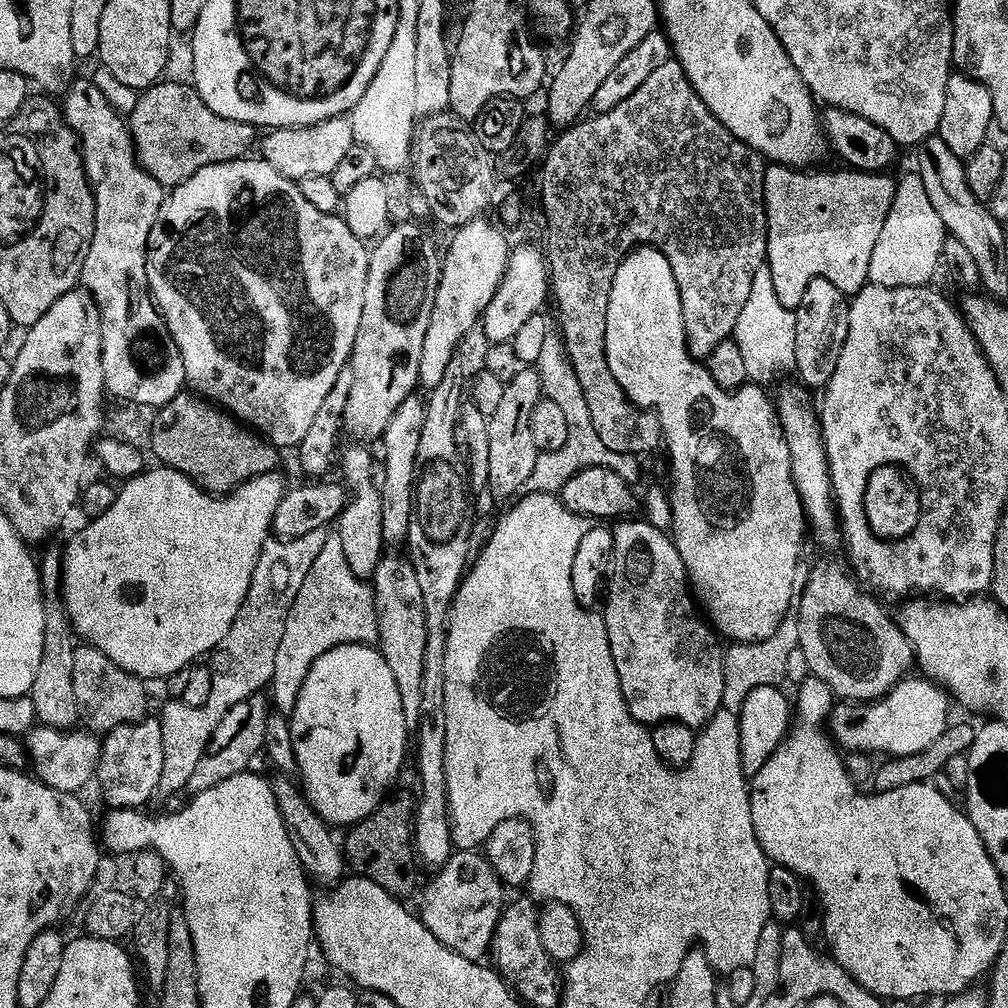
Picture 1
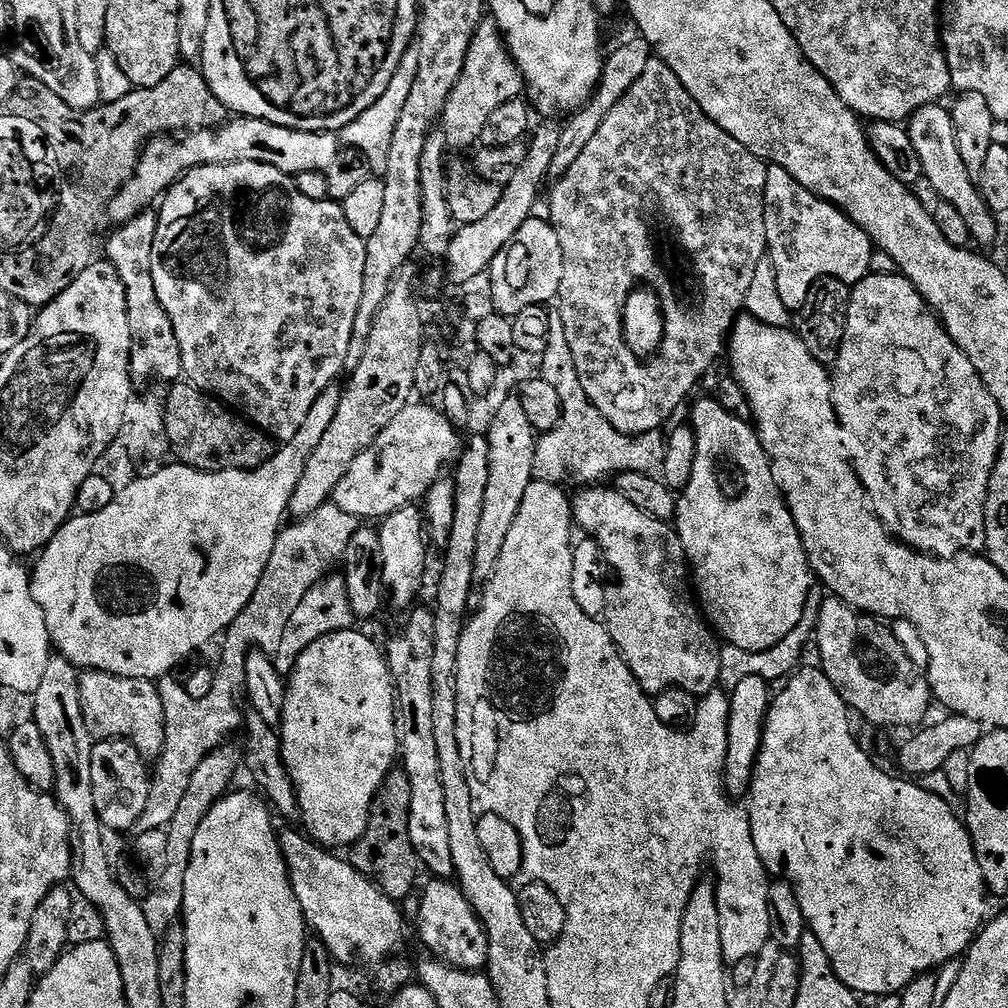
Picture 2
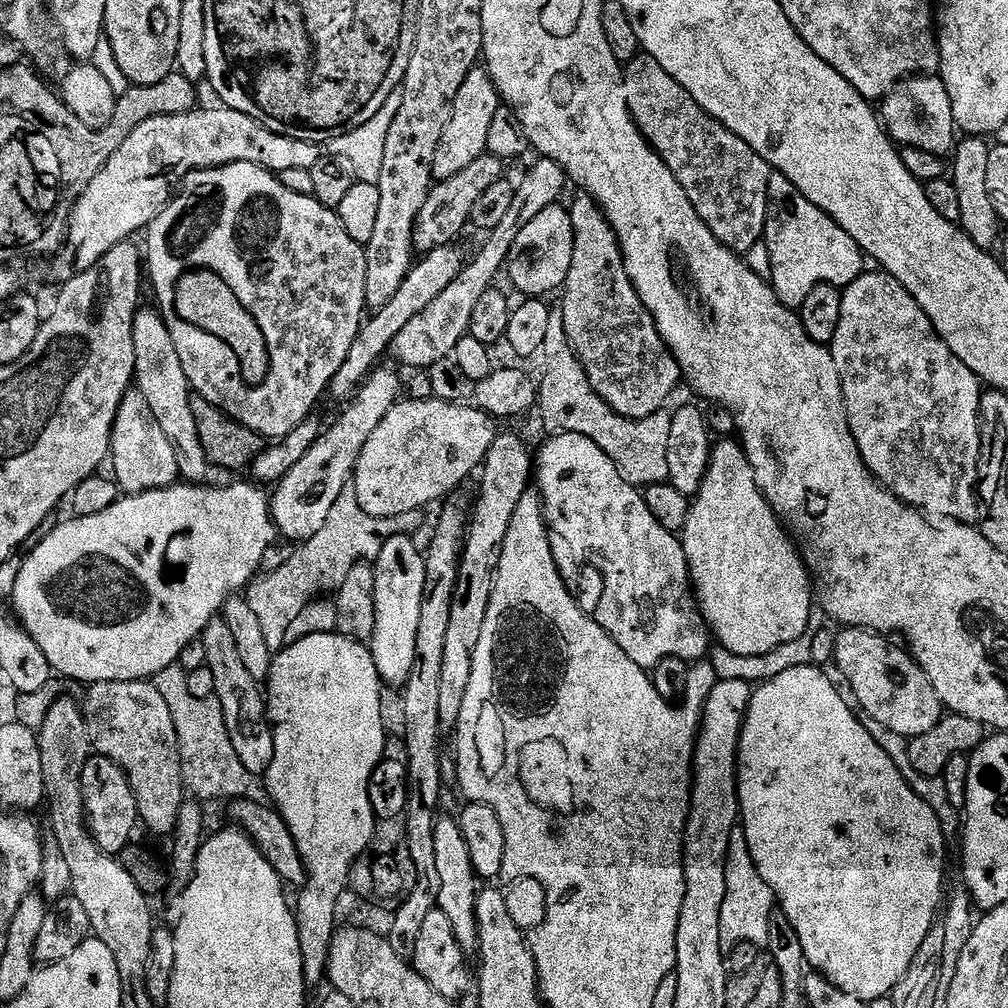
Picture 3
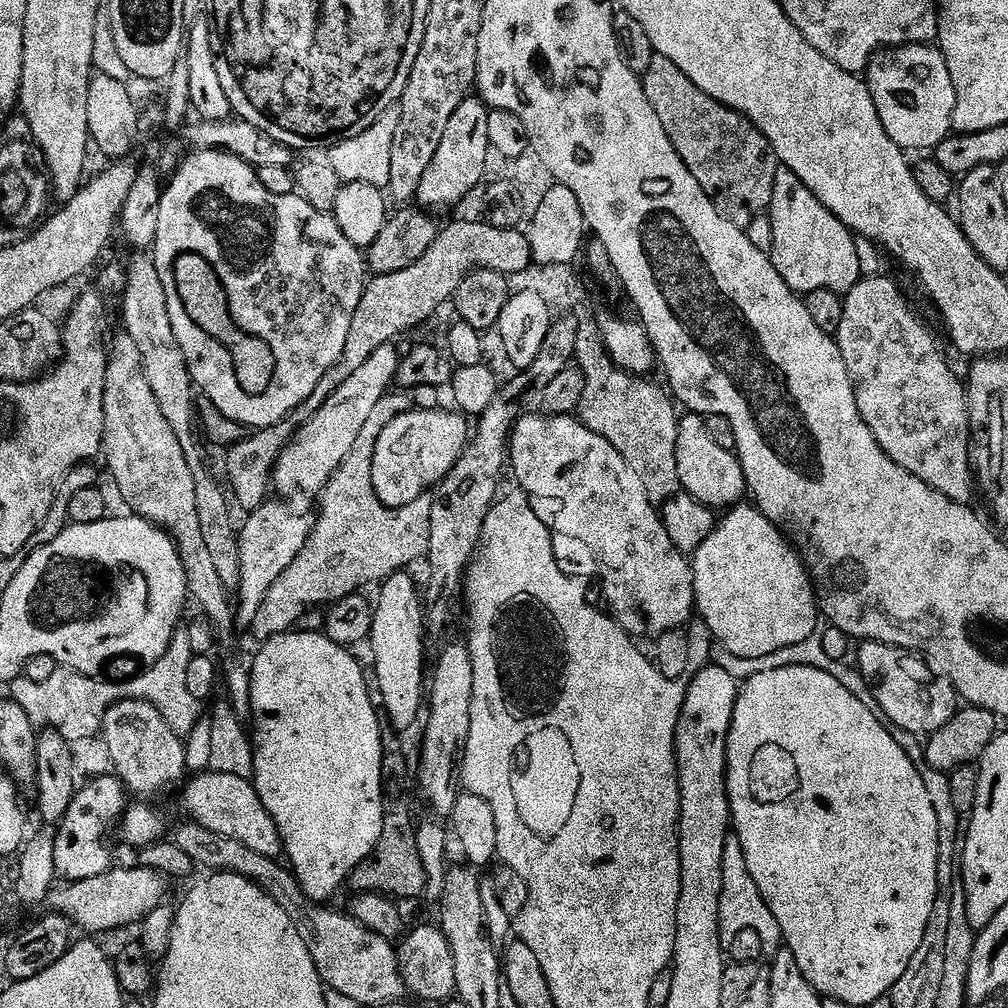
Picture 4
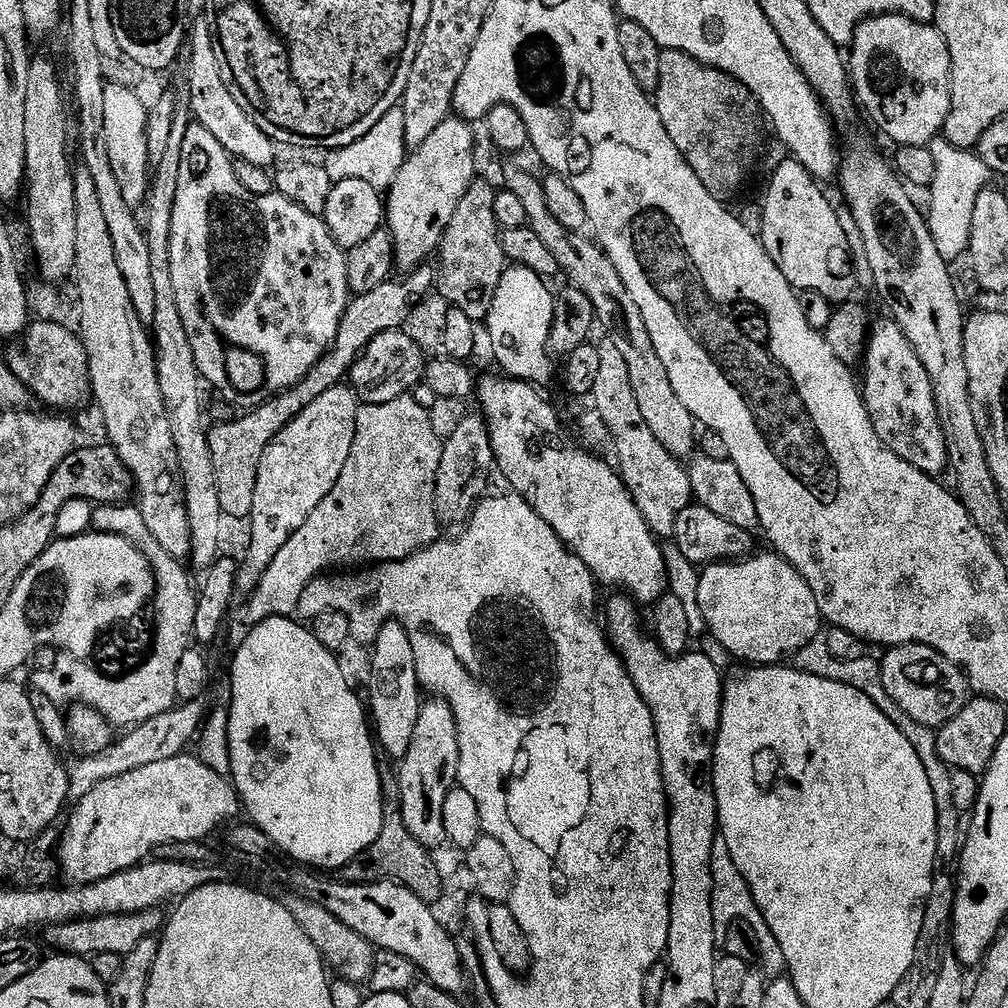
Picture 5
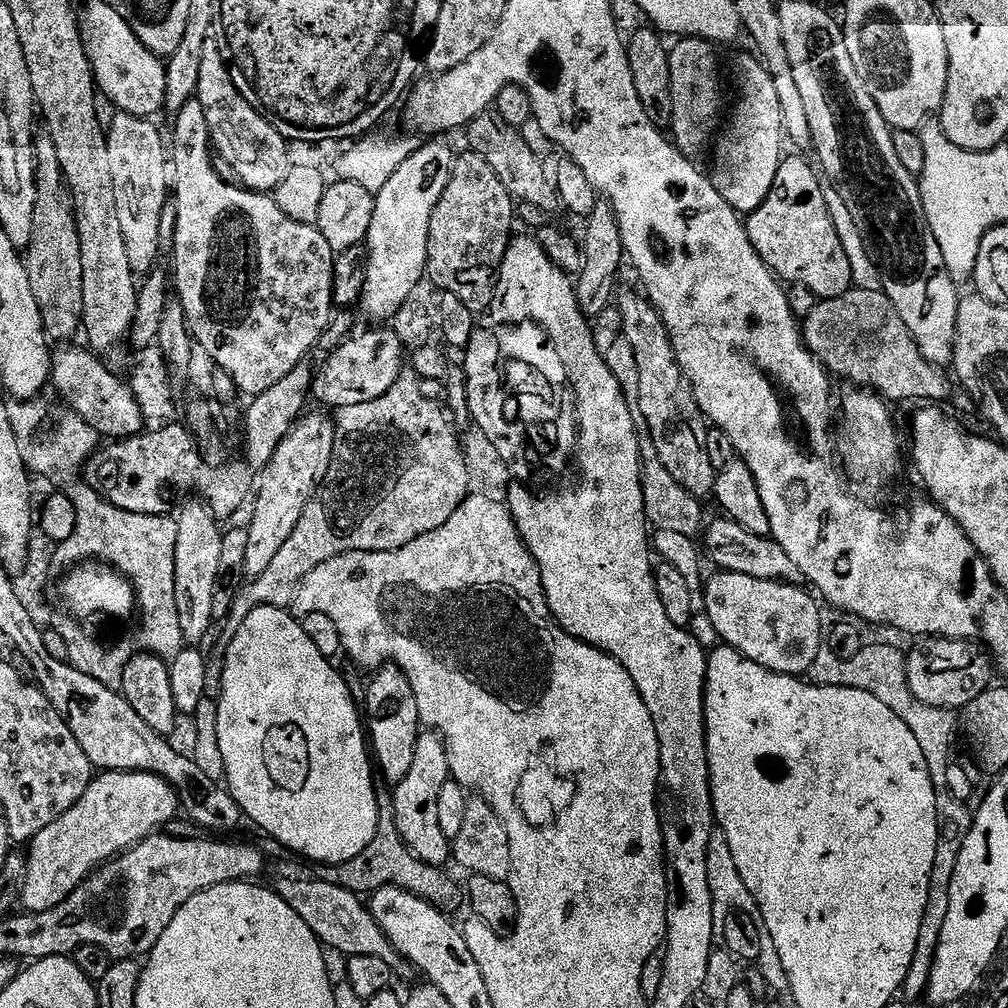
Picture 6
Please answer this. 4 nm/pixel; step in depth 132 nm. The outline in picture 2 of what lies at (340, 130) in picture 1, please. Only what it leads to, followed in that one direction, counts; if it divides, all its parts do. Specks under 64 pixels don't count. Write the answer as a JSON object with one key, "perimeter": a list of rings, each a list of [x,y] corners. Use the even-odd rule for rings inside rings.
{"perimeter":[[[249,116],[229,119],[215,130],[203,128],[200,132],[189,132],[183,138],[172,134],[155,136],[144,145],[140,161],[136,164],[136,172],[108,203],[106,216],[116,226],[133,220],[141,212],[151,209],[185,172],[193,172],[202,166],[258,162],[289,174],[306,170],[318,172],[334,162],[341,148],[341,141],[333,133],[303,132]]]}

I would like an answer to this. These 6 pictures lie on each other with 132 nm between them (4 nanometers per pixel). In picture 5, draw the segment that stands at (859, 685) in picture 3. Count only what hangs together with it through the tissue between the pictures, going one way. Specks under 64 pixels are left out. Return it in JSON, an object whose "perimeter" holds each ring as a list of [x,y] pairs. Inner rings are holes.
{"perimeter":[[[897,644],[885,652],[888,653],[880,660],[882,686],[886,686],[886,694],[890,694],[890,698],[894,698],[894,702],[898,702],[898,706],[902,706],[902,710],[906,710],[910,718],[914,718],[914,722],[922,722],[922,726],[938,730],[968,705],[970,685],[965,669],[950,662],[950,658],[946,658],[941,652],[934,651],[928,644]]]}

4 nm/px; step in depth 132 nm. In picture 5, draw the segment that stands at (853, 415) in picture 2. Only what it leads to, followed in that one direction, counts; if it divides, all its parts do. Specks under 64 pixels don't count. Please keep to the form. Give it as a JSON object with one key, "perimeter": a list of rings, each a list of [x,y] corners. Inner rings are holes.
{"perimeter":[[[891,318],[878,319],[871,325],[864,349],[862,367],[864,366],[864,380],[862,376],[862,395],[864,404],[868,408],[870,418],[874,422],[874,430],[878,438],[898,458],[910,462],[918,470],[928,476],[939,477],[940,471],[948,468],[948,451],[946,438],[942,434],[942,426],[938,422],[938,406],[934,402],[934,386],[930,386],[930,374],[926,374],[926,366],[918,358],[914,346],[906,338],[906,334]]]}

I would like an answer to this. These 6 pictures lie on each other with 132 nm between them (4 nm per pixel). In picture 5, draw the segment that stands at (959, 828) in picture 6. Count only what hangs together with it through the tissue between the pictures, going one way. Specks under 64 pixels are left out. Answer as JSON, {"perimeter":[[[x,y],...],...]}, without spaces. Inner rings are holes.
{"perimeter":[[[817,638],[811,644],[802,646],[802,650],[798,650],[796,655],[791,657],[790,664],[800,672],[809,672],[827,680],[837,680],[843,684],[852,684],[858,690],[862,690],[862,694],[866,694],[866,698],[873,700],[878,706],[878,710],[882,710],[882,714],[886,714],[886,718],[890,718],[890,722],[894,722],[894,726],[898,726],[898,730],[902,730],[902,734],[906,734],[906,738],[910,738],[910,746],[914,746],[914,750],[918,750],[918,758],[922,758],[922,766],[926,766],[926,778],[930,778],[930,790],[934,790],[938,824],[957,824],[962,813],[955,808],[954,800],[951,797],[953,769],[944,764],[938,754],[936,732],[922,726],[922,722],[914,722],[914,718],[910,718],[910,714],[906,714],[906,710],[902,710],[902,706],[898,706],[898,702],[894,702],[894,698],[890,698],[890,694],[886,694],[886,686],[882,686],[879,659],[871,660],[870,657],[861,656],[861,654],[855,654],[849,659],[834,658],[834,655],[830,654],[827,649],[825,641]]]}

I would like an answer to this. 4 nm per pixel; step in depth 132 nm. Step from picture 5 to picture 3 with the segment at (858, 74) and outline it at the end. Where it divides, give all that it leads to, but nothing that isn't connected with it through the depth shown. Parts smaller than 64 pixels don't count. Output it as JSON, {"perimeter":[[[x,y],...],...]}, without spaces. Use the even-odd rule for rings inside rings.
{"perimeter":[[[939,75],[909,76],[884,97],[882,107],[882,123],[897,145],[926,150],[939,157],[955,149],[958,129],[954,122],[954,110],[950,106],[950,94],[946,94],[946,86]]]}

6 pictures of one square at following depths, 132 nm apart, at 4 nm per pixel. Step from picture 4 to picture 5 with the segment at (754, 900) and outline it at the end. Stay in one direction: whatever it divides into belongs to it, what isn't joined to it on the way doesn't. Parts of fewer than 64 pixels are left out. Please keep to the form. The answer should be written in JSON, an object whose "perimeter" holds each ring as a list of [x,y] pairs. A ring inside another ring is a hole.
{"perimeter":[[[723,838],[716,839],[712,847],[712,913],[714,914],[714,934],[717,938],[723,938],[726,930],[730,930],[730,922],[735,920],[750,922],[751,928],[758,934],[760,956],[758,962],[765,979],[772,980],[777,975],[782,976],[787,973],[786,956],[776,937],[773,936],[770,926],[766,926],[766,920],[762,918],[762,914],[750,894],[750,886],[746,882],[746,878],[742,878],[738,866],[734,866],[734,858],[730,858],[730,846],[726,846]]]}

